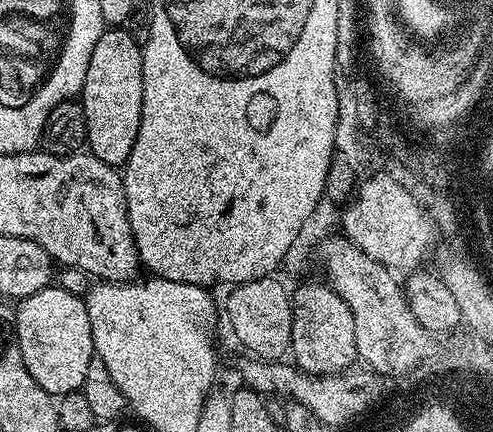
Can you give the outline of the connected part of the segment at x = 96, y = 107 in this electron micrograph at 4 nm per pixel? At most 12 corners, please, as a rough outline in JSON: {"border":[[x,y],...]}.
{"border":[[101,33],[79,95],[88,153],[124,167],[143,112],[143,46]]}

